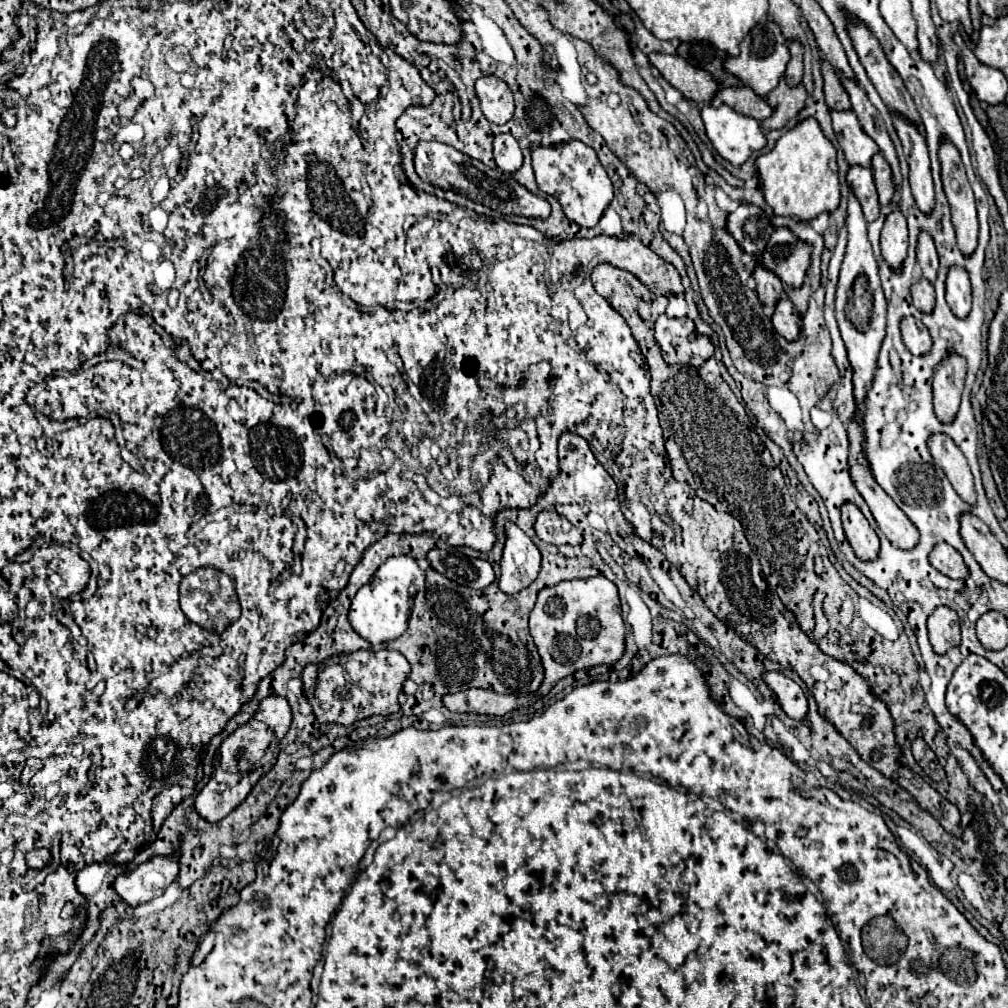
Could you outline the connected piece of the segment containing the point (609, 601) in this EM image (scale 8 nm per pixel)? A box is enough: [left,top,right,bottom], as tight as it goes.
[529,576,625,674]

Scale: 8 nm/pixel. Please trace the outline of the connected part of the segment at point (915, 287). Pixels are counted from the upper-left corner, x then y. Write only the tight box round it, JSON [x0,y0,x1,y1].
[911,278,935,312]

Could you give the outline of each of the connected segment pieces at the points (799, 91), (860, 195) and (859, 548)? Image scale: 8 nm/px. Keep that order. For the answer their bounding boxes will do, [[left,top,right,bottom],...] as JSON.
[[761,80,807,130],[847,166,879,222],[841,504,879,562]]

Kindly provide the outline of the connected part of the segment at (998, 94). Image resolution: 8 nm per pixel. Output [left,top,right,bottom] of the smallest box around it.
[957,34,1007,106]

